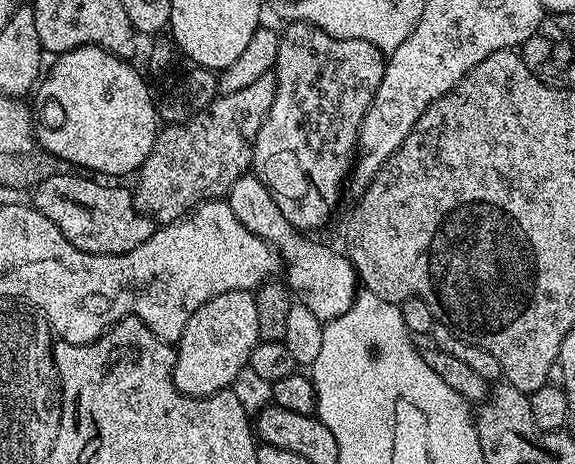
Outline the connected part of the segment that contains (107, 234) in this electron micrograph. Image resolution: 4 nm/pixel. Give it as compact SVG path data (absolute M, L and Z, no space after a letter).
M76 172L50 176L34 187L35 209L40 210L42 216L50 220L58 232L66 236L70 244L74 244L76 250L90 252L94 256L115 256L138 250L143 242L150 240L154 232L153 219L142 213L136 205L129 187L127 190L124 186L103 186L100 182L103 181Z

